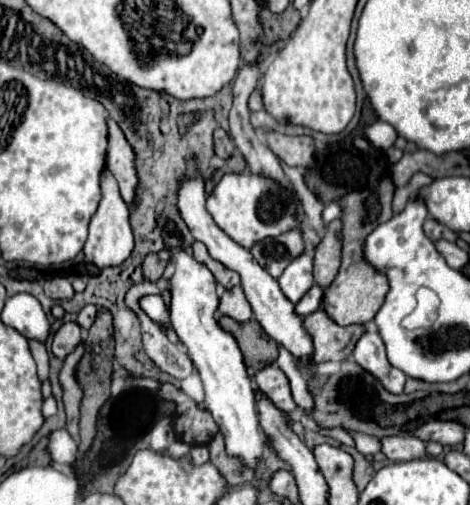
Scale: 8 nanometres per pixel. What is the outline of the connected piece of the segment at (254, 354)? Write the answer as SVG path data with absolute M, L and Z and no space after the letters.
M219 317L217 323L237 339L247 367L255 367L259 371L277 359L279 345L261 329L261 325L257 325L257 321L237 323L231 317Z

